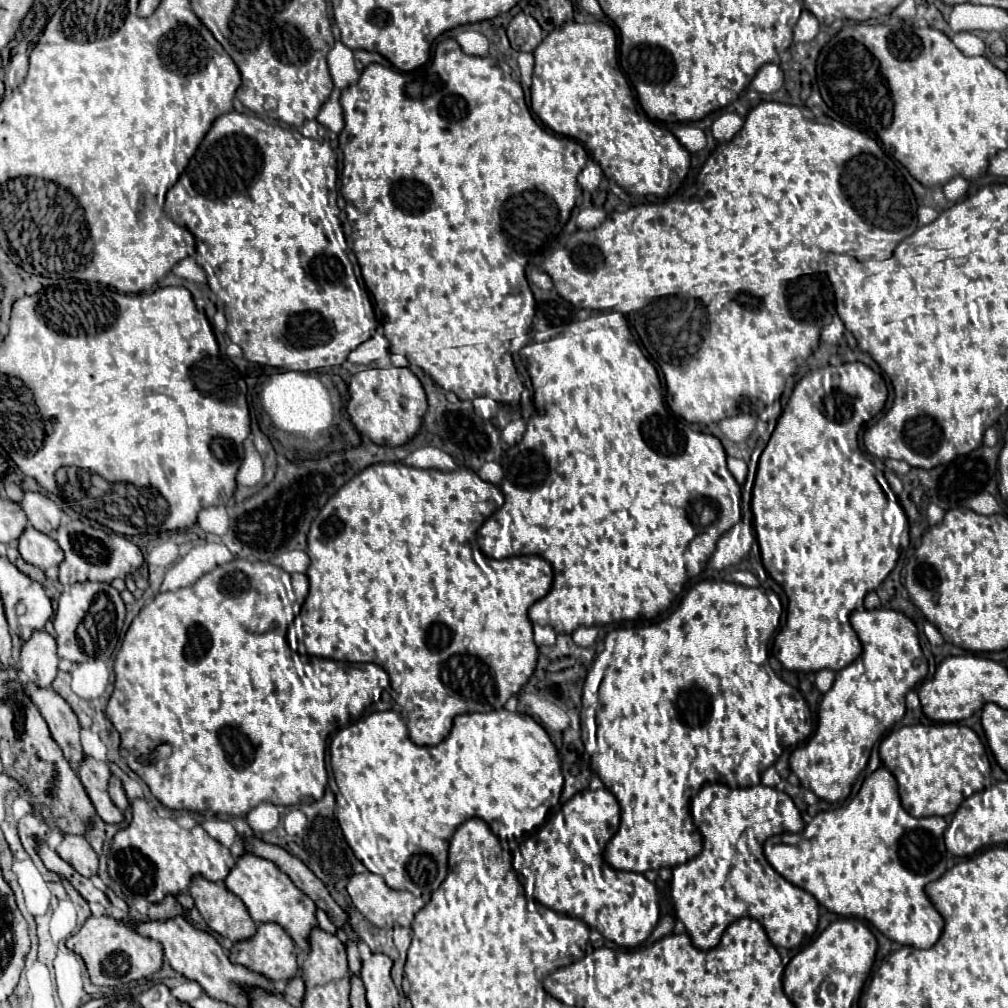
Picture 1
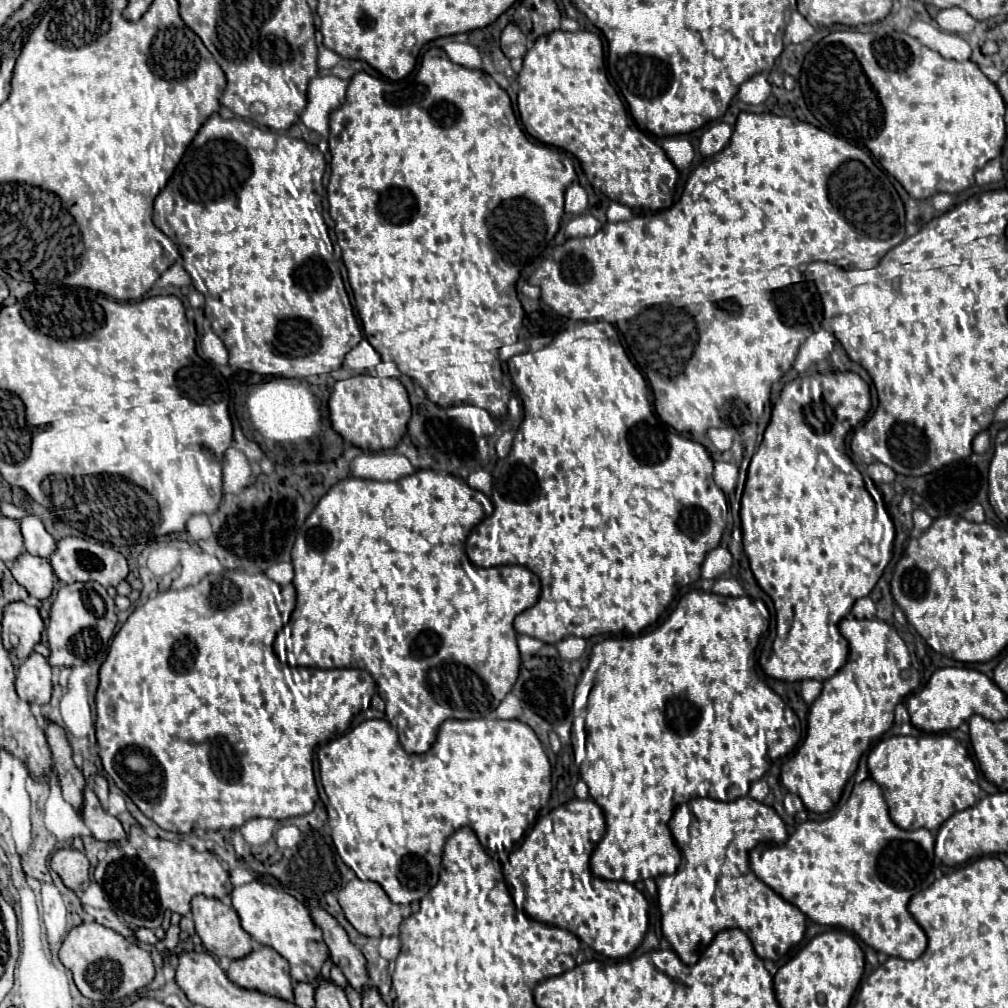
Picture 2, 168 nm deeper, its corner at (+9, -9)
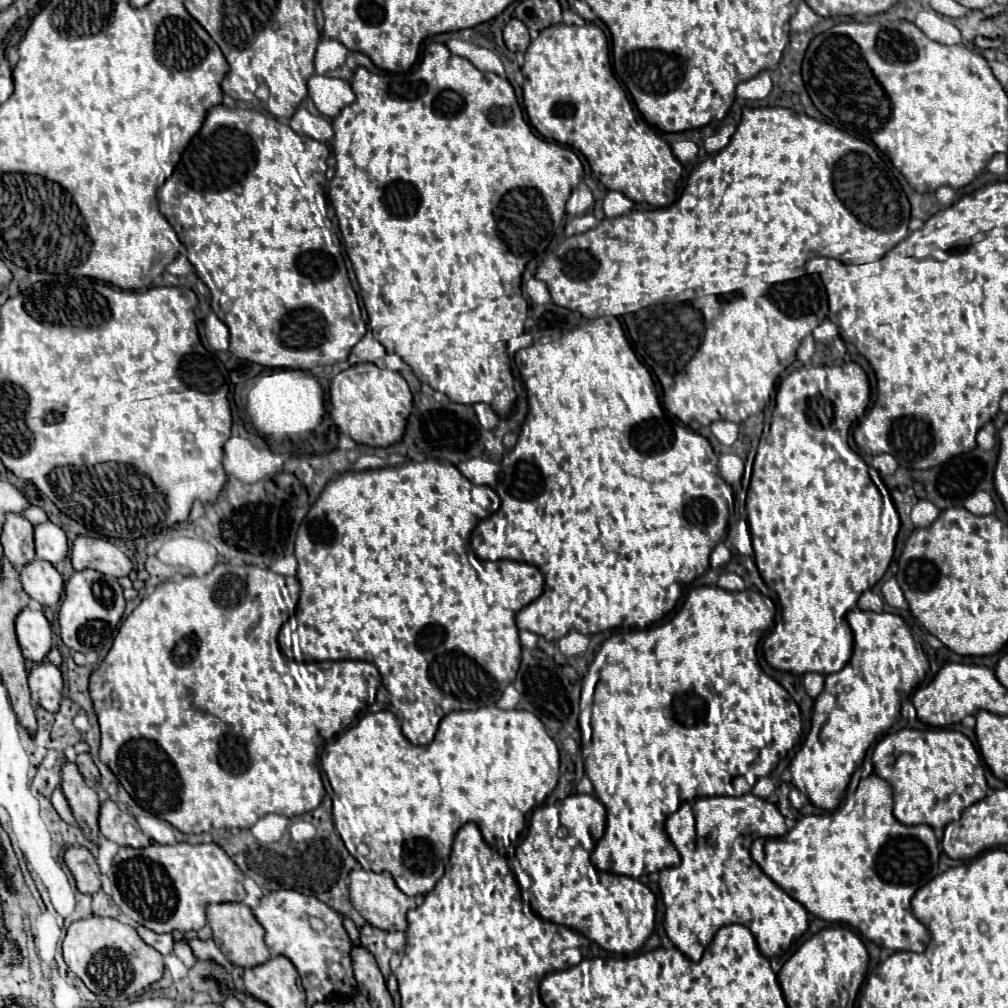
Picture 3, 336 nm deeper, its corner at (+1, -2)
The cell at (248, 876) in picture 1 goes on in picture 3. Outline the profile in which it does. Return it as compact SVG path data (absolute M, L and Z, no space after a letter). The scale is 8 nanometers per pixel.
M278 889L264 895L252 911L266 929L266 945L270 951L288 957L296 965L308 1005L326 1001L330 985L356 985L350 965L350 937L342 927L340 915L326 903L294 889Z

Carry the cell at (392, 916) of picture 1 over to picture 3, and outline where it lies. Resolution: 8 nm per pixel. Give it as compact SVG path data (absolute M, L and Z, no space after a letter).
M354 869L350 873L350 901L354 905L354 909L374 927L384 929L384 931L404 931L408 927L406 923L406 913L414 907L412 899L408 895L404 895L394 879L390 877L390 873L382 871L382 873L374 873L374 871L364 871L364 869Z

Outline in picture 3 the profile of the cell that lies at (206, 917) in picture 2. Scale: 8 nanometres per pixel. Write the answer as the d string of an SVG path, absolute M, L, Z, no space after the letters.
M212 903L206 909L208 925L212 927L212 939L230 963L240 967L254 967L270 959L270 949L264 943L264 929L256 921L252 909L244 903Z

